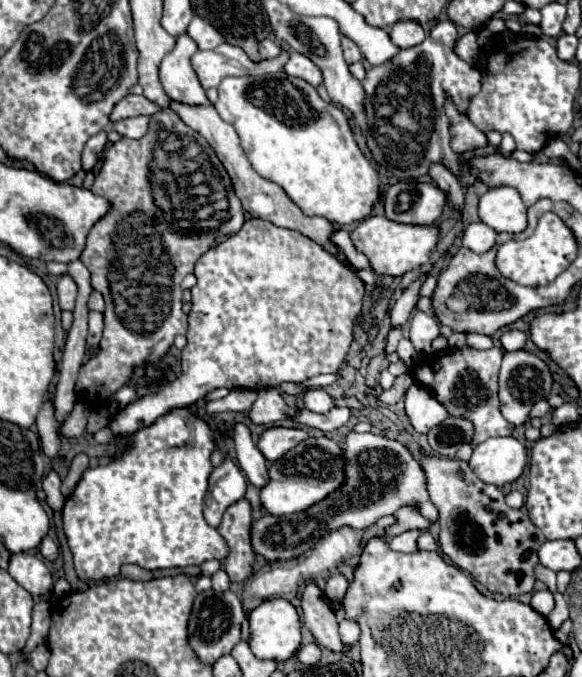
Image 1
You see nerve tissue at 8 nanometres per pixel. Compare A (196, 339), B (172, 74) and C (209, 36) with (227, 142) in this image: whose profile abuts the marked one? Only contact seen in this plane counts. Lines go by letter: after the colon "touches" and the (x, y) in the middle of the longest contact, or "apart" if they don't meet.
A: touches (299, 233)
B: touches (189, 103)
C: apart

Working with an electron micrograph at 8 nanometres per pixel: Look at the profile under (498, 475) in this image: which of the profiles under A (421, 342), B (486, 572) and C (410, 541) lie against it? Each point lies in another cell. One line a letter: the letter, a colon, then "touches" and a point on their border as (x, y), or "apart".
A: apart
B: touches (479, 477)
C: apart

